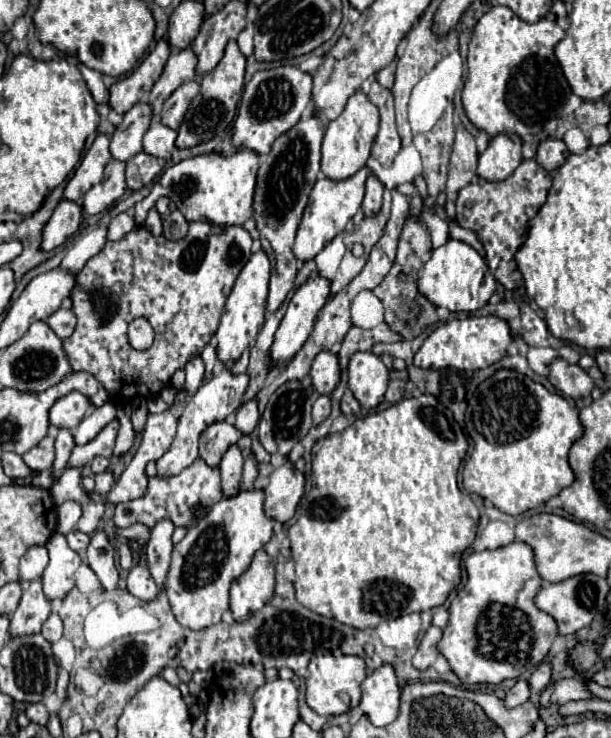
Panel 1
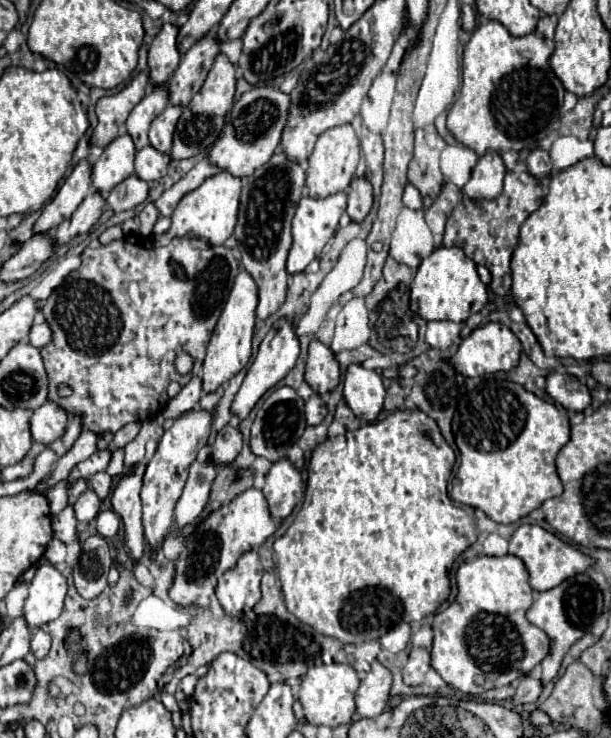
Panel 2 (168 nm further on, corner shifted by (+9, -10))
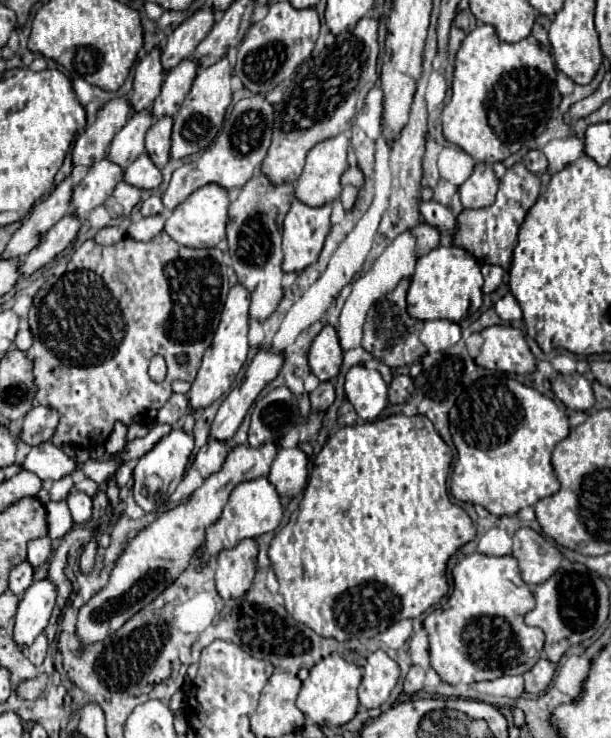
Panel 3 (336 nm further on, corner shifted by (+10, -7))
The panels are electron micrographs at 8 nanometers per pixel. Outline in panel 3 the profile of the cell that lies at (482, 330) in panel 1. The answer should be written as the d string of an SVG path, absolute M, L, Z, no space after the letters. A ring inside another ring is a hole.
M489 326L481 330L483 346L475 364L487 370L509 374L531 374L535 358L525 342L525 334L513 326Z

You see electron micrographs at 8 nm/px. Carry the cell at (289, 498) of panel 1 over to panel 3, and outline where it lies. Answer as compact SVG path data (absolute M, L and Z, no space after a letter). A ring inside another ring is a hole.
M297 446L281 448L267 478L281 498L295 498L307 484L307 456Z

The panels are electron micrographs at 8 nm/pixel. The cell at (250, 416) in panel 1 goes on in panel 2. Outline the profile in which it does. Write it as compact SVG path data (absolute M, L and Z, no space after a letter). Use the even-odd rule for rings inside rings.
M226 425L216 435L216 441L210 451L210 461L214 465L228 465L236 459L240 449L242 449L242 433L236 427Z

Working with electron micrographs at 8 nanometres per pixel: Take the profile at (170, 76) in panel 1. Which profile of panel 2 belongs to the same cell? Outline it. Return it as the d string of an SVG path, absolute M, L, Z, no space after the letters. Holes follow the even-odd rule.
M158 87L158 91L146 93L146 97L132 109L126 121L126 133L132 137L136 151L148 145L148 127L166 107L168 107L166 89Z

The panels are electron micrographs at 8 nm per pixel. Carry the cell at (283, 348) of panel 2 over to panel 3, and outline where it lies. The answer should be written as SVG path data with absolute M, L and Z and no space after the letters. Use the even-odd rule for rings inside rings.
M261 348L255 358L251 360L241 384L237 390L233 390L221 404L213 424L211 424L211 436L217 440L229 440L237 428L241 426L247 410L259 396L259 392L275 380L275 376L281 370L281 364L285 362L285 356L281 352L271 352Z

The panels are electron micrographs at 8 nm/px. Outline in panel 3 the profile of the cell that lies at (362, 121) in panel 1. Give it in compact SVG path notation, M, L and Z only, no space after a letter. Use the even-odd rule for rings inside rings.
M337 134L329 140L323 140L321 144L315 144L309 150L303 174L299 176L297 186L295 186L295 196L301 202L305 202L309 206L323 206L341 196L341 176L343 176L345 168L349 166L347 164L347 148L349 148L349 138L345 134Z

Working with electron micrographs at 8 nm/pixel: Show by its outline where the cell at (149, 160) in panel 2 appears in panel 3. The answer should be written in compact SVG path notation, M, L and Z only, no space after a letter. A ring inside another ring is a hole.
M141 154L125 170L125 182L141 190L155 190L161 184L161 170L153 164L153 160L149 160L147 154Z

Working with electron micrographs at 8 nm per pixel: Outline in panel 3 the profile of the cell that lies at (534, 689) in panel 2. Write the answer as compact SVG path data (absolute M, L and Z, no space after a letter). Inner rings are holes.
M541 658L529 672L523 674L523 680L525 680L525 692L527 694L541 694L553 680L553 674L555 674L555 666Z

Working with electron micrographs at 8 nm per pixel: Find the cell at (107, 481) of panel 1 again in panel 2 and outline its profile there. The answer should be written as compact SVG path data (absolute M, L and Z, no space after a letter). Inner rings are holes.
M92 489L84 491L78 497L78 501L74 503L74 513L80 523L90 523L92 519L96 519L98 509L100 509L100 499L98 499L98 495L94 495Z

